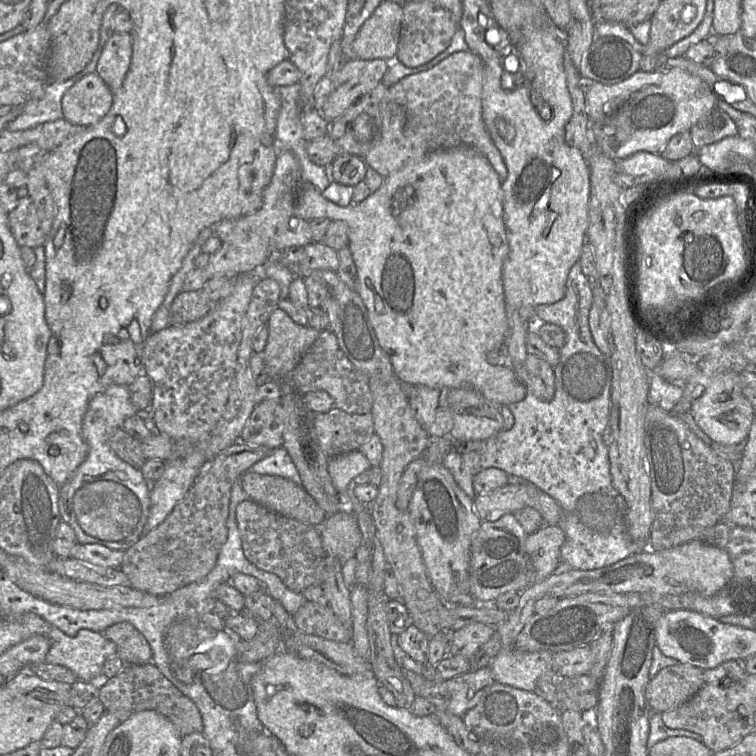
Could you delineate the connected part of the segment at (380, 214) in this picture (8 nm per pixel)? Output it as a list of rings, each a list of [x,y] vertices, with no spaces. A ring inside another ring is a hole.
[[[468,146],[442,149],[431,152],[420,161],[407,165],[383,179],[383,183],[373,194],[360,203],[343,207],[322,196],[320,190],[309,183],[301,186],[294,215],[307,221],[316,218],[326,218],[334,221],[343,221],[348,227],[349,248],[357,269],[359,287],[358,293],[365,304],[370,322],[374,328],[381,347],[387,352],[398,378],[415,386],[430,388],[458,388],[472,385],[488,400],[504,405],[522,401],[527,388],[517,377],[511,366],[491,365],[487,361],[487,354],[493,349],[501,349],[505,345],[509,324],[506,317],[506,301],[503,286],[503,266],[509,252],[509,243],[503,220],[503,192],[502,180],[494,170],[488,159]]]

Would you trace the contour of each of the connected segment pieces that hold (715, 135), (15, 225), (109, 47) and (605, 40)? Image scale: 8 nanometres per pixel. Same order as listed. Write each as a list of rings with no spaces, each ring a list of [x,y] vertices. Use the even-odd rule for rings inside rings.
[[[716,106],[691,127],[690,135],[696,150],[725,137],[738,135],[738,129],[736,122]]]
[[[30,196],[19,198],[17,206],[8,213],[8,223],[20,247],[36,248],[44,245],[47,235],[42,230],[34,201]]]
[[[113,32],[99,57],[96,72],[111,89],[117,91],[129,70],[132,58],[130,33]]]
[[[596,36],[583,54],[579,73],[585,82],[619,83],[640,70],[642,54],[615,36]]]

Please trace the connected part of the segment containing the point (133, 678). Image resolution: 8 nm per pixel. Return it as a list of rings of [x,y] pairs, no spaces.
[[[152,662],[125,664],[116,676],[100,682],[99,698],[106,711],[115,714],[121,723],[138,712],[154,710],[170,720],[182,737],[203,732],[204,729],[202,715],[194,701],[183,694]]]

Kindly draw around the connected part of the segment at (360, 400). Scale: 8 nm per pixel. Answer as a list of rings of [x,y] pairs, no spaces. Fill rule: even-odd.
[[[320,331],[318,338],[290,373],[290,379],[302,394],[323,390],[333,398],[334,406],[350,414],[372,412],[370,376],[356,368],[340,348],[335,332]]]

